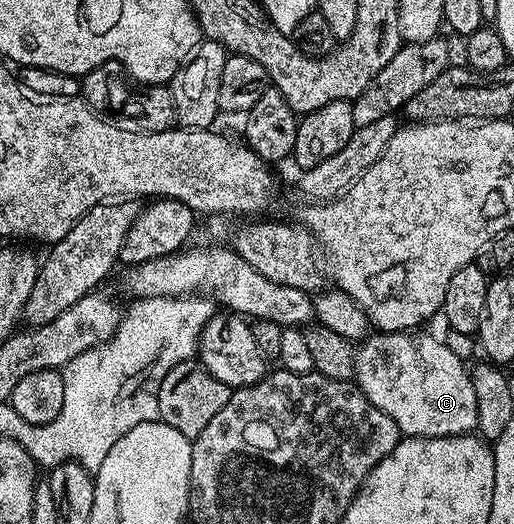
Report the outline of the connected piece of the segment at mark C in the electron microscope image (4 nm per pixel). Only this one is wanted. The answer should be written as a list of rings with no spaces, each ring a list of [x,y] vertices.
[[[376,333],[359,348],[358,370],[354,376],[365,397],[378,405],[386,417],[398,425],[401,436],[413,439],[449,439],[452,436],[467,436],[477,430],[478,401],[474,397],[474,385],[469,368],[444,343],[428,339],[424,351],[408,340],[404,333]]]

